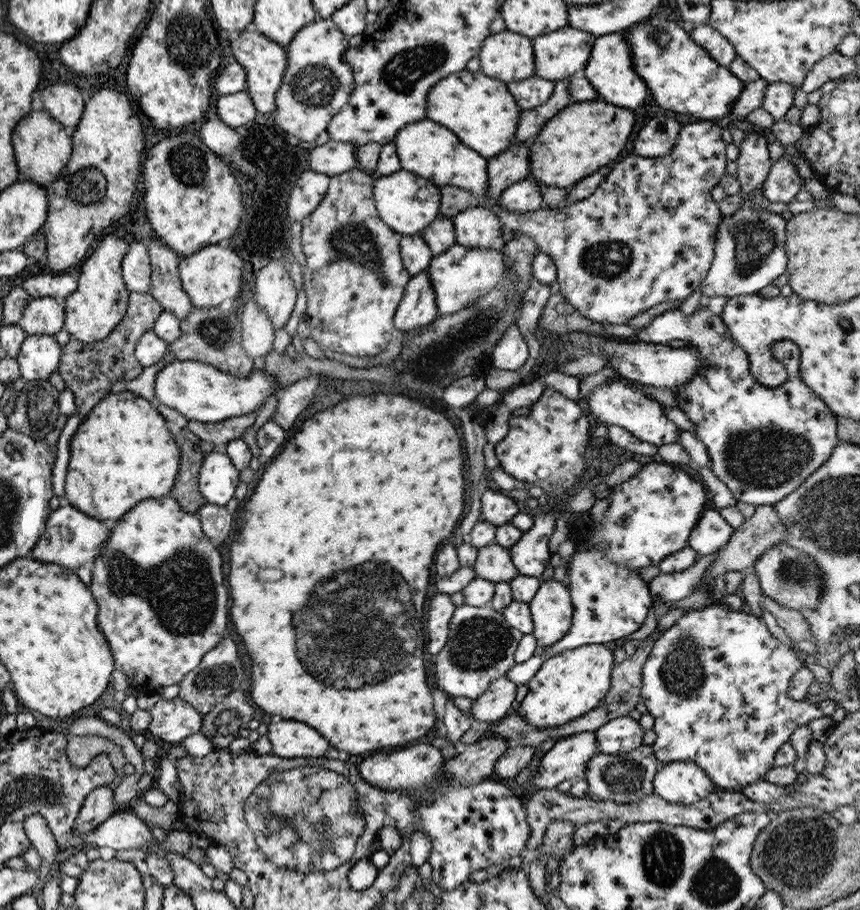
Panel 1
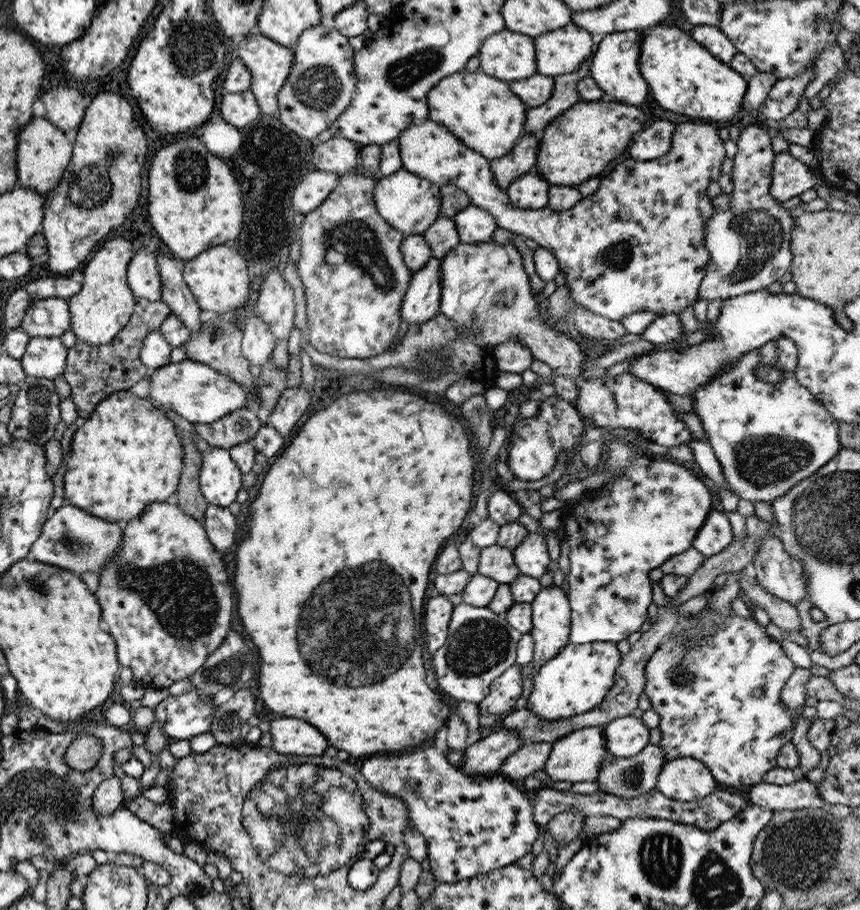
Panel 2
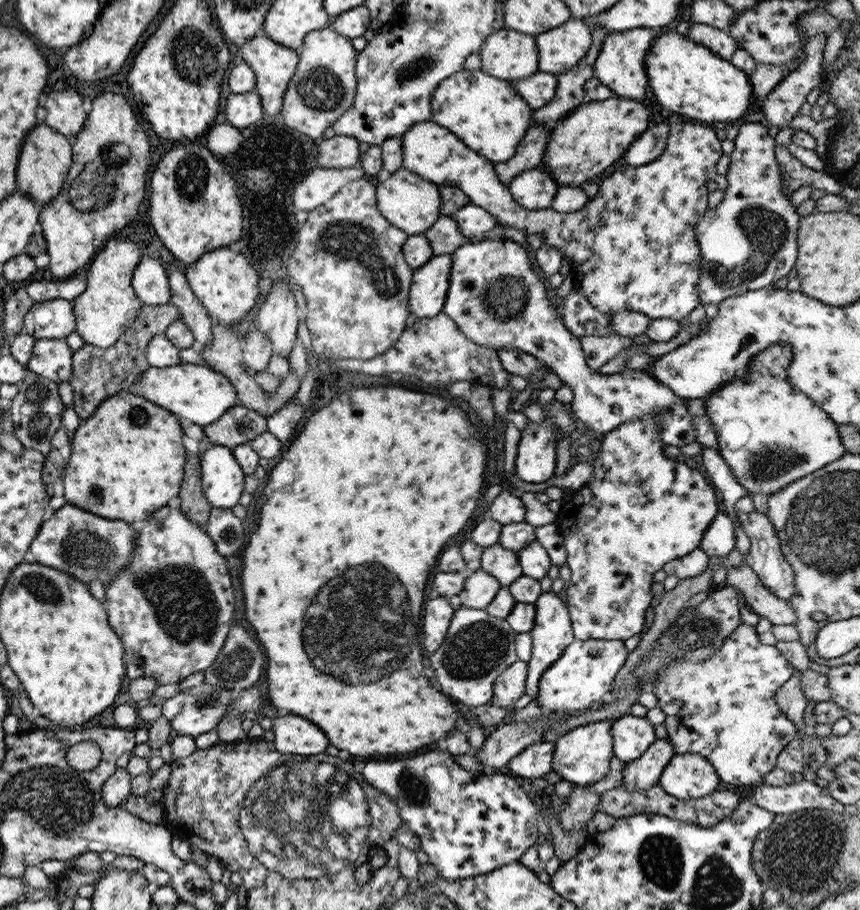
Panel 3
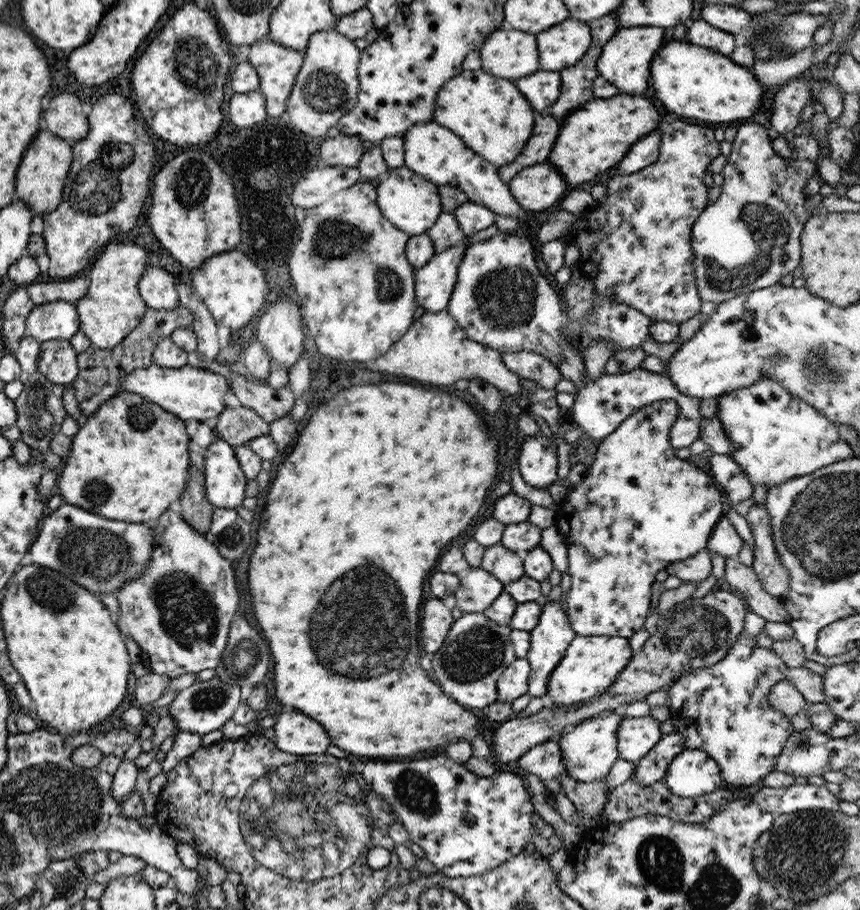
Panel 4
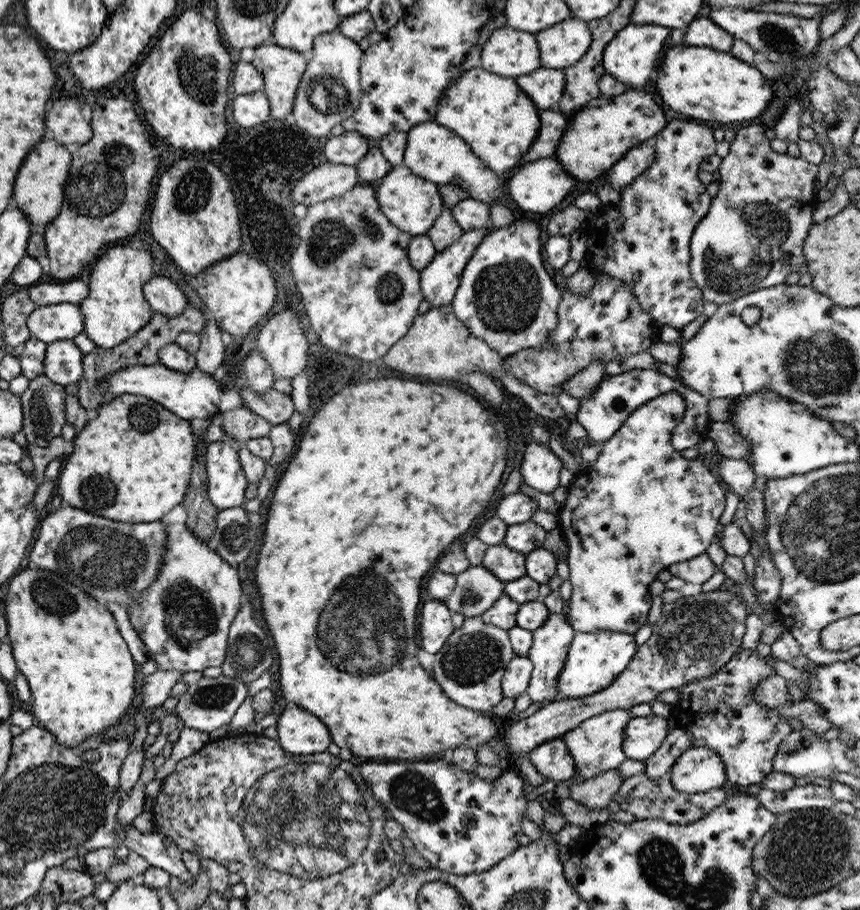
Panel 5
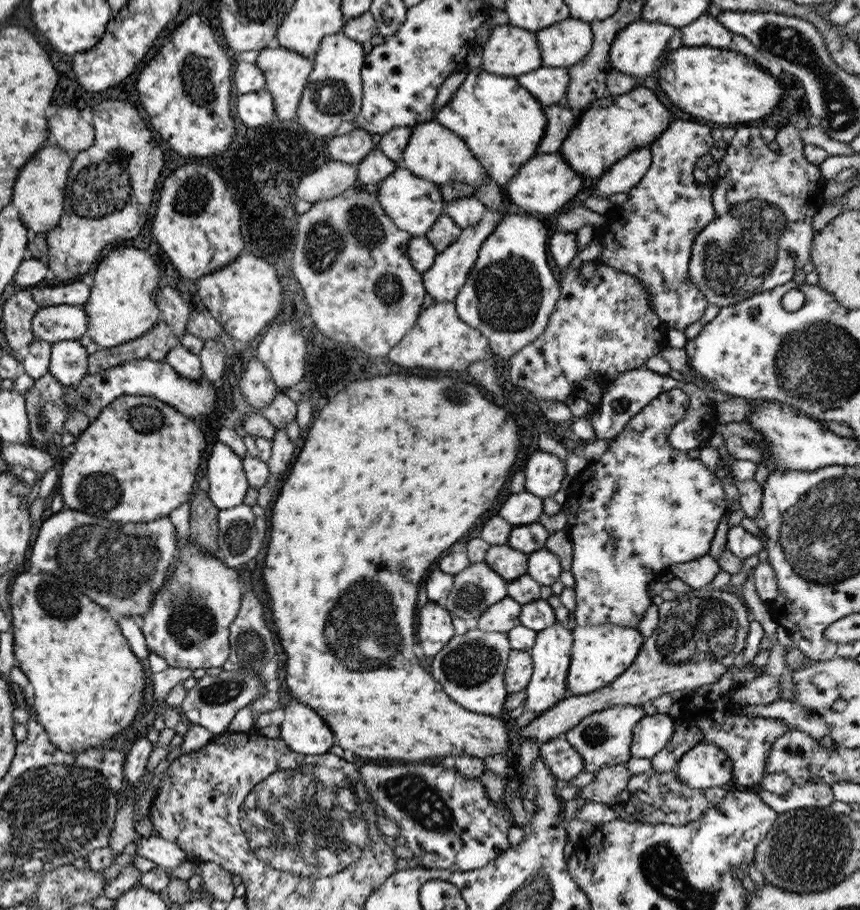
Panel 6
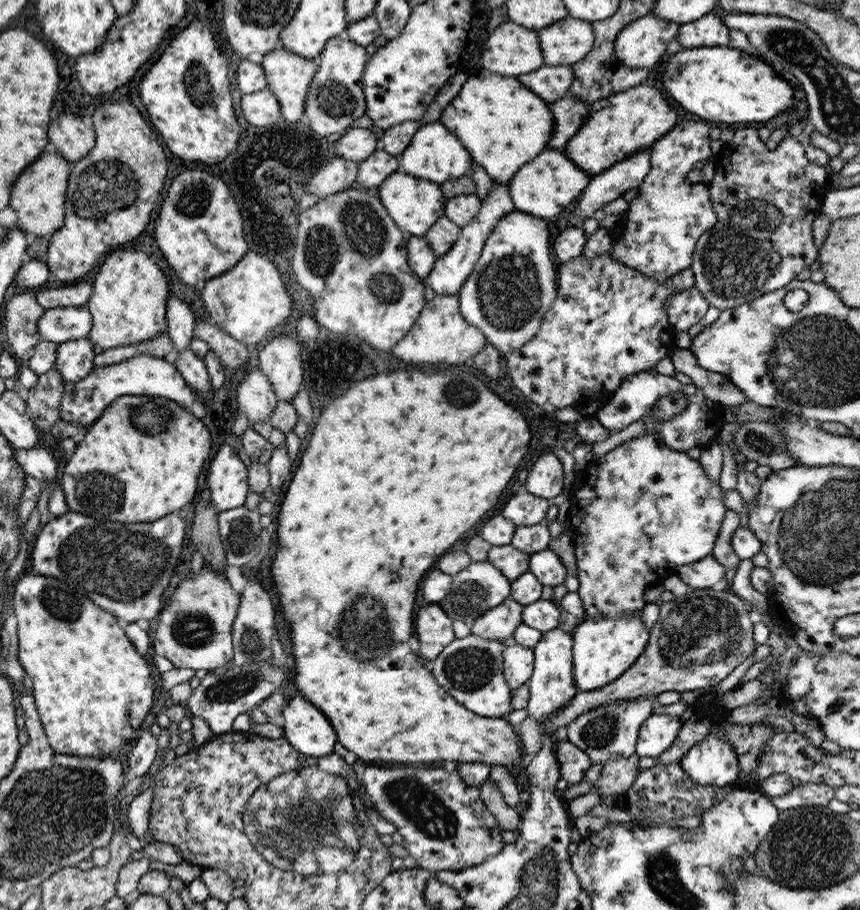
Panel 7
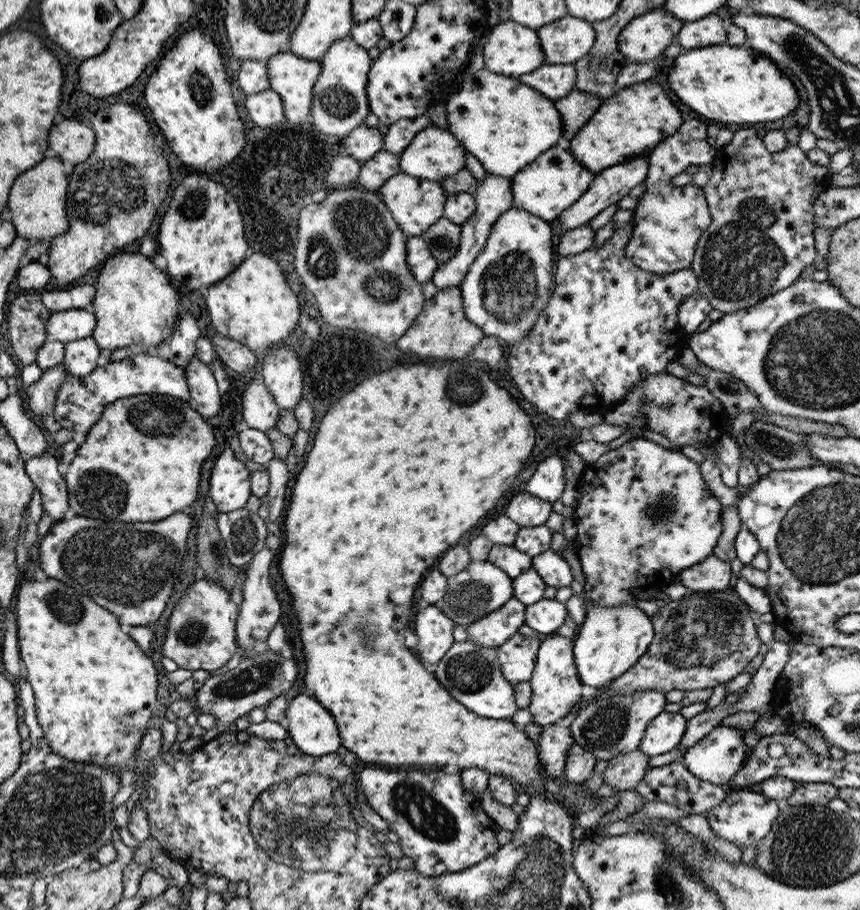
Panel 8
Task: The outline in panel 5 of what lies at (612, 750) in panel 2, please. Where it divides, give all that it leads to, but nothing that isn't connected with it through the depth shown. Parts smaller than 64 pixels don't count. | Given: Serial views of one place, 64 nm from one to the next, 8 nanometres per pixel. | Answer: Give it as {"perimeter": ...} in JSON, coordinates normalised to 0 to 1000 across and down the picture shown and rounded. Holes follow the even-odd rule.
{"perimeter":[[[757,786],[730,793],[726,801],[728,834],[749,836],[756,833],[779,807],[777,792],[778,790]]]}

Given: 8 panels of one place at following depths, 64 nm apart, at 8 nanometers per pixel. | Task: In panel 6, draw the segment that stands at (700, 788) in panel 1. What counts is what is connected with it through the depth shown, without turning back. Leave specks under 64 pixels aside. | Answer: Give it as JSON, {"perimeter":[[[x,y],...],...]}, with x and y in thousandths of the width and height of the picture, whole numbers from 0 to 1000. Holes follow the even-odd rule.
{"perimeter":[[[814,815],[800,824],[785,842],[787,855],[803,866],[838,865],[852,857],[851,836],[840,823]]]}

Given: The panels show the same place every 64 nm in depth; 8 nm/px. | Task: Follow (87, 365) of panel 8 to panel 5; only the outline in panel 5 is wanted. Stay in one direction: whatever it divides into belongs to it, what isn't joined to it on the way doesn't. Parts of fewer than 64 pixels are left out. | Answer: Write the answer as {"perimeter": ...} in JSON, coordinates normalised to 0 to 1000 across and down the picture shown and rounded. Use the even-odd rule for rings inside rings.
{"perimeter":[[[70,374],[53,379],[50,411],[60,420],[84,427],[97,410],[97,388],[85,374]]]}

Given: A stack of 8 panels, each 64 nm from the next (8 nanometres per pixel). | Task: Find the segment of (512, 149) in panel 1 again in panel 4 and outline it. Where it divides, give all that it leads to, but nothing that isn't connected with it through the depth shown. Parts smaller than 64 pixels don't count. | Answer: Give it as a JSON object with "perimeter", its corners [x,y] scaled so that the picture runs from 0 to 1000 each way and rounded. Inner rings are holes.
{"perimeter":[[[628,122],[621,123],[621,130],[619,147],[605,169],[593,180],[578,186],[580,195],[587,203],[608,185],[634,178],[642,165],[652,140],[652,133],[647,132],[645,127],[636,123],[628,125]]]}

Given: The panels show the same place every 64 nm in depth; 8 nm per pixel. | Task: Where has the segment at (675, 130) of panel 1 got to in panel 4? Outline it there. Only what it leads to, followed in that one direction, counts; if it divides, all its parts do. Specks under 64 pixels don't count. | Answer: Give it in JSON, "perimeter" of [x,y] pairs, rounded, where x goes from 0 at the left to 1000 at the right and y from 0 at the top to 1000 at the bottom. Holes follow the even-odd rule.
{"perimeter":[[[766,140],[735,158],[728,171],[720,178],[719,189],[722,192],[742,189],[742,187],[758,180],[766,173],[769,144],[770,141]]]}

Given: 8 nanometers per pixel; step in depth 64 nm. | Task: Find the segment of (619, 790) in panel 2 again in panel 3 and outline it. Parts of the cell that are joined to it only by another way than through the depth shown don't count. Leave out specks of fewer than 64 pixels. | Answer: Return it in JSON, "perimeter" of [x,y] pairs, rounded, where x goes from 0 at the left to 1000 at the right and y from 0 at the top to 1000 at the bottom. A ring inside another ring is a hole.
{"perimeter":[[[777,811],[760,815],[744,833],[726,838],[722,864],[729,868],[747,869],[766,862],[772,843],[786,830],[784,824],[786,821],[781,821]]]}

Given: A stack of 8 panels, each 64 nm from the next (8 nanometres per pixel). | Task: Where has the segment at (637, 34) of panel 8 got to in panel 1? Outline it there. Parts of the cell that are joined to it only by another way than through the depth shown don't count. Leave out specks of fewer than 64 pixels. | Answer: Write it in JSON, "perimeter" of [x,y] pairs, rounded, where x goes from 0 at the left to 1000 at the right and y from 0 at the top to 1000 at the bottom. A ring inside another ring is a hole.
{"perimeter":[[[724,34],[692,41],[688,57],[680,70],[679,78],[688,97],[694,101],[695,110],[740,121],[756,103],[751,91],[737,77],[734,55]]]}

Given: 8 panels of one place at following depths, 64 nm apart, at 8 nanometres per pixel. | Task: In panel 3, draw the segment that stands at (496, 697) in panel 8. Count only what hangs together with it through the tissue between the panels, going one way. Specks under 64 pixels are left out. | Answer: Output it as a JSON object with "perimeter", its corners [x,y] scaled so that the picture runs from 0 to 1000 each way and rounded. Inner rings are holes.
{"perimeter":[[[535,665],[527,673],[514,708],[500,719],[500,741],[505,741],[500,745],[529,773],[551,777],[567,775],[574,765],[577,745],[601,726],[600,698],[590,680],[572,677],[565,669]]]}

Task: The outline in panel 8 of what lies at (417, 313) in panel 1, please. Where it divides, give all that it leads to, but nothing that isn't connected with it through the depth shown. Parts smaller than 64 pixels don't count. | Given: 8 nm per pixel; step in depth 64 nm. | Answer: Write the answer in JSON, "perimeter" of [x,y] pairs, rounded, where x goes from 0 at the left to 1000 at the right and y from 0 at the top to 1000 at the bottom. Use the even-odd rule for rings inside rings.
{"perimeter":[[[566,189],[565,197],[560,201],[556,200],[553,212],[551,218],[553,220],[553,232],[544,240],[544,243],[536,248],[536,262],[535,268],[530,279],[521,285],[515,292],[509,291],[505,305],[501,309],[507,313],[507,316],[514,319],[515,316],[523,316],[534,314],[540,308],[547,292],[553,286],[553,282],[563,275],[570,255],[574,249],[579,240],[586,235],[586,233],[597,229],[597,214],[594,208],[594,196],[586,196],[585,193],[577,193]]]}

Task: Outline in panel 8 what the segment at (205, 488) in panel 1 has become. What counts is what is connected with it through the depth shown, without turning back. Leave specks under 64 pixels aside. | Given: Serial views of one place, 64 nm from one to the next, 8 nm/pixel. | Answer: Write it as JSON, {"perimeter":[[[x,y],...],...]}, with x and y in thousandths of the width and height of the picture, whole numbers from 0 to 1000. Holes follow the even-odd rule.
{"perimeter":[[[264,490],[252,502],[244,524],[243,545],[255,564],[284,559],[293,544],[292,530],[286,511]]]}

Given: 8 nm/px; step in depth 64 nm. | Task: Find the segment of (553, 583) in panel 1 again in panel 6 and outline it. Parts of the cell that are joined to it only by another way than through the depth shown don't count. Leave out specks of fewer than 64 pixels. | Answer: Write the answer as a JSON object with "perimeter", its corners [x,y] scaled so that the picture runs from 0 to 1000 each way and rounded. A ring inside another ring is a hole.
{"perimeter":[[[649,684],[633,690],[623,698],[621,710],[615,715],[620,725],[620,741],[616,751],[612,754],[613,769],[609,774],[612,781],[622,782],[628,787],[630,782],[637,782],[640,777],[647,776],[651,769],[660,765],[660,738],[665,707],[665,688],[658,689]]]}

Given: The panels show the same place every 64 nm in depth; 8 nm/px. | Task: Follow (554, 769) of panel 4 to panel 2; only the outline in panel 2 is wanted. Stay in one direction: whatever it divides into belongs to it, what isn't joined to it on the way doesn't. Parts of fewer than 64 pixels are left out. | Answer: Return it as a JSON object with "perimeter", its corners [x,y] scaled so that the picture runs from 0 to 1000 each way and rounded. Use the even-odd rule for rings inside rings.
{"perimeter":[[[642,816],[610,818],[583,840],[579,852],[603,858],[623,846],[631,846],[642,822]]]}

